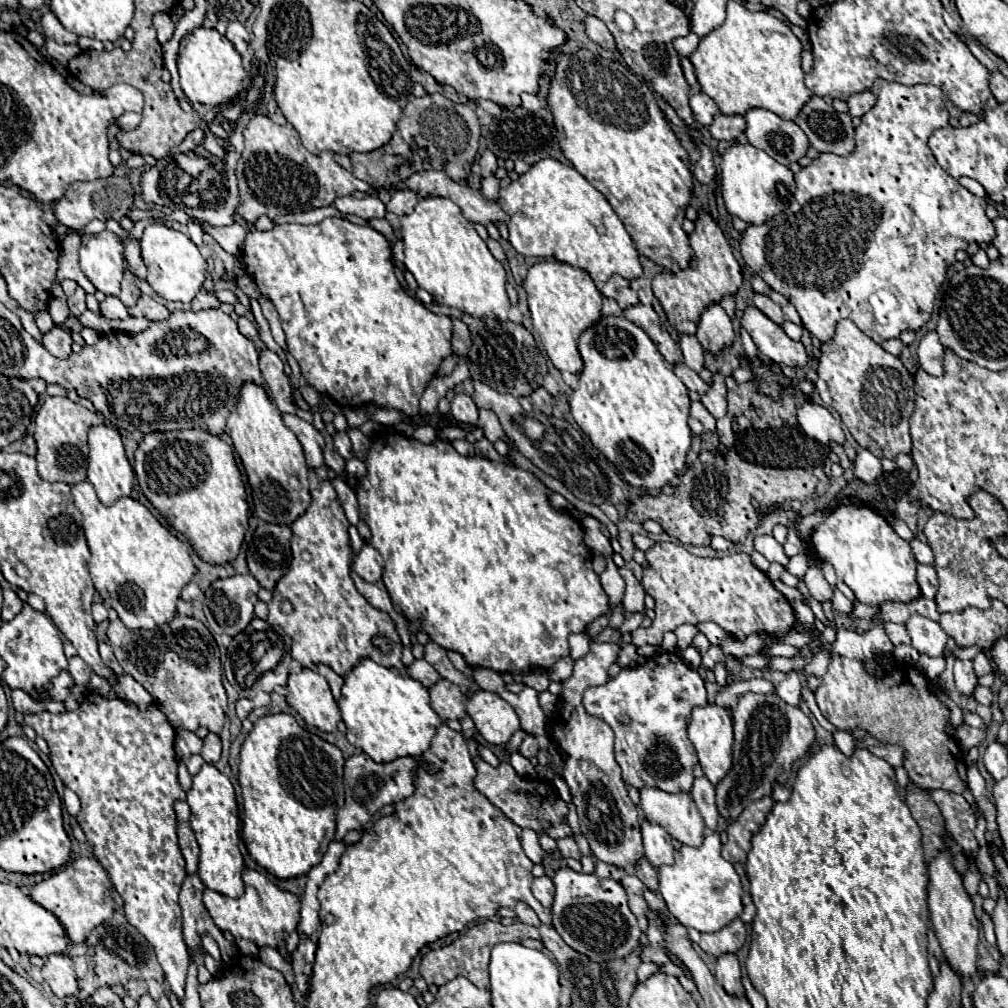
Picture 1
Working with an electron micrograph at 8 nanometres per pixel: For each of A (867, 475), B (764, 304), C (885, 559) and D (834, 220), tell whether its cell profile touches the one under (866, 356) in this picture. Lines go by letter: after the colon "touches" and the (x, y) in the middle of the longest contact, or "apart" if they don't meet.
A: touches (871, 453)
B: apart
C: apart
D: touches (857, 326)

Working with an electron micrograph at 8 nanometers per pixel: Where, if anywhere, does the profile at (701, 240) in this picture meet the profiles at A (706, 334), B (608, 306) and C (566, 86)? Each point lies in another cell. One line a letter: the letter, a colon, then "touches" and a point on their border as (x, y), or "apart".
A: touches (702, 314)
B: apart
C: touches (690, 260)

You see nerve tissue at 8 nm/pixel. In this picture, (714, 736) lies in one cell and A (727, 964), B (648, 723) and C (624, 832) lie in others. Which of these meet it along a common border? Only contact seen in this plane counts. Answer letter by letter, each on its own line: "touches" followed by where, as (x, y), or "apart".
A: apart
B: touches (687, 730)
C: apart

